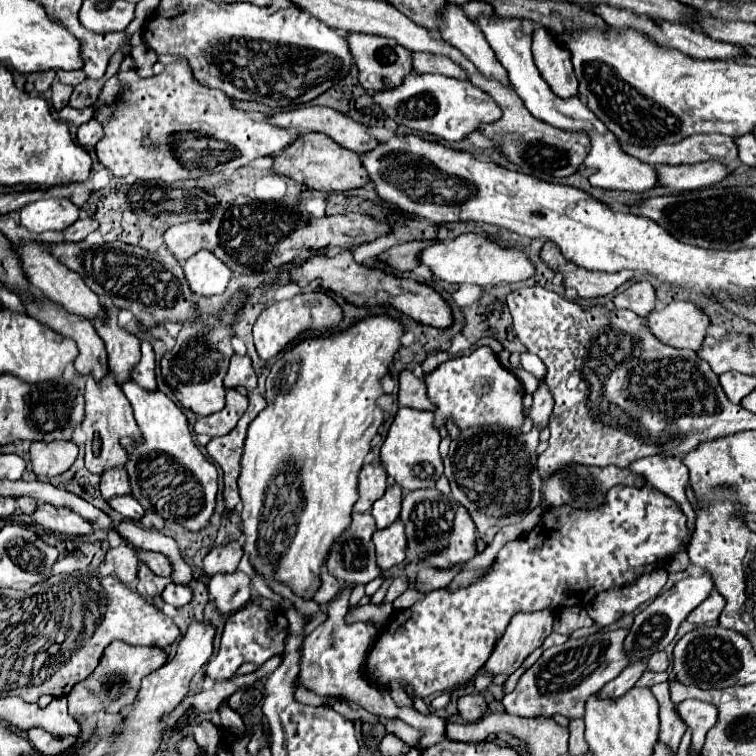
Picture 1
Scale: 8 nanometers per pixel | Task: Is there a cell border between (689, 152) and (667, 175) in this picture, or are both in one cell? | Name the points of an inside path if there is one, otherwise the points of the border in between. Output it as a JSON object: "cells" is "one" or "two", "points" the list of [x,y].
{"cells":"two","points":[[654,166],[662,163],[670,165],[683,165],[705,163],[708,161],[719,161],[721,164],[730,167]]}

